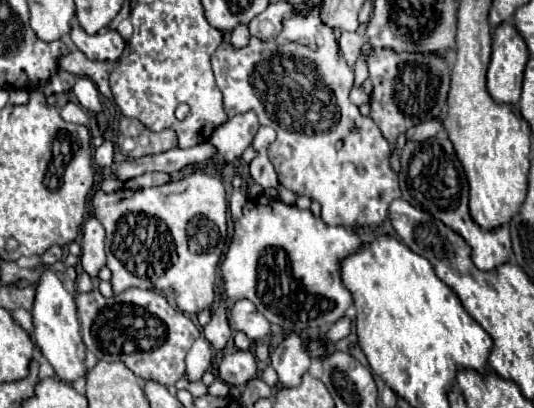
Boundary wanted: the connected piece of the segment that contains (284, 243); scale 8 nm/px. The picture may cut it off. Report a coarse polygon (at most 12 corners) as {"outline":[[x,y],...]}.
{"outline":[[265,194],[235,220],[225,296],[289,332],[343,318],[363,238]]}

